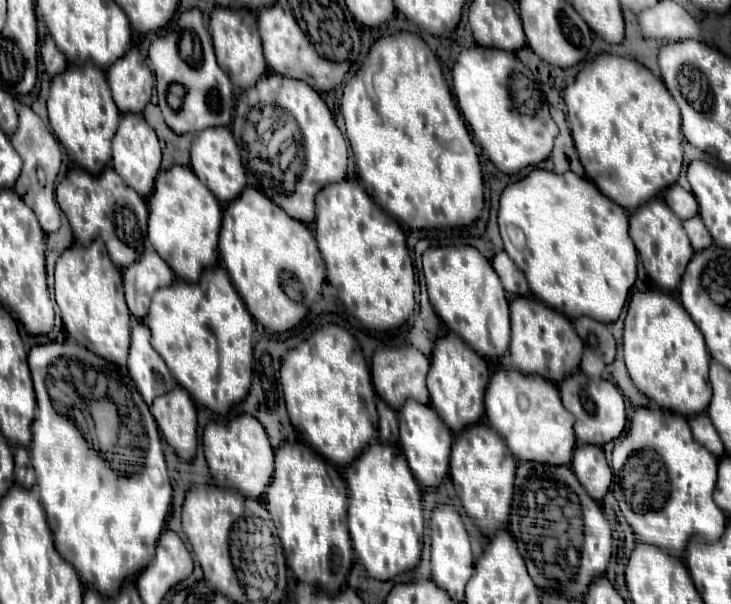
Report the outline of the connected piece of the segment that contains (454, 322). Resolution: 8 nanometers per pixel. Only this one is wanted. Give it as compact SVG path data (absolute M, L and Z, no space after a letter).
M472 246L428 248L422 256L428 298L438 318L482 358L502 358L510 346L510 308L490 262Z

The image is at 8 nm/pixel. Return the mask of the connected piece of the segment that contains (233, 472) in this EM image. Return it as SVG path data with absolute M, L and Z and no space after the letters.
M242 414L226 424L208 422L202 440L206 462L216 486L234 488L250 498L260 498L264 494L274 472L274 450L264 426L254 416Z

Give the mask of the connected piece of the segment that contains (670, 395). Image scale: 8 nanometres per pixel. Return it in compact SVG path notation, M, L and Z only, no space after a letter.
M656 289L645 292L637 292L632 295L624 324L624 362L628 368L628 374L634 382L634 386L654 404L660 408L666 408L674 414L682 416L694 416L702 414L712 398L712 390L708 384L708 366L710 366L710 354L706 354L706 342L702 338L702 332L698 326L694 326L690 314L682 310L682 304L676 296L664 294Z

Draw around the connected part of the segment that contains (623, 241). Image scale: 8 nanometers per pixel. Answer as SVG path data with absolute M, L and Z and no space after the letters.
M532 170L524 180L508 184L500 196L500 212L498 212L498 226L500 226L500 236L504 240L504 250L508 252L510 260L516 264L516 268L526 276L528 286L532 290L532 294L544 302L548 308L564 314L568 320L572 318L580 318L580 316L590 316L598 322L610 324L616 322L628 296L630 290L636 282L636 262L638 262L638 252L634 250L634 242L630 242L628 236L628 216L620 206L614 206L614 202L610 202L610 198L602 196L600 190L586 178L578 178L576 174L554 174L554 172L546 172L546 170Z

